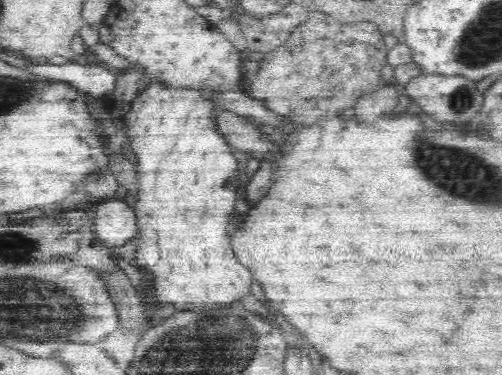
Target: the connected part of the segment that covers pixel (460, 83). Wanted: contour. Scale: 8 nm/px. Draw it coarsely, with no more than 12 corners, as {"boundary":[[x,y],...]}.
{"boundary":[[422,73],[403,84],[417,109],[438,121],[470,121],[480,81]]}

